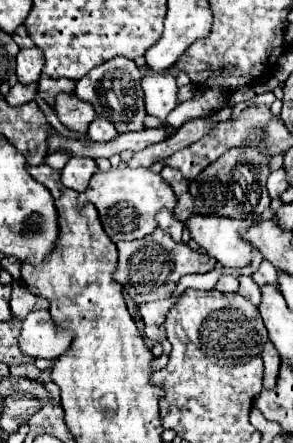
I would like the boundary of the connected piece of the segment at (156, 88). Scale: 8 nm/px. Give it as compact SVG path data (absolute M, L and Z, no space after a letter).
M148 73L142 79L142 89L144 89L144 101L146 101L148 115L154 115L156 119L160 119L162 127L168 131L168 135L174 135L176 129L166 125L166 117L180 103L176 77L172 77L170 73L164 73L164 75Z

